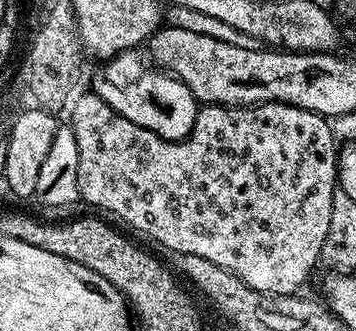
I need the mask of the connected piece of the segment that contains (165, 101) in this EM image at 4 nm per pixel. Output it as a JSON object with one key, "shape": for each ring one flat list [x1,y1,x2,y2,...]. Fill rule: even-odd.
{"shape":[[127,51,117,53,115,57,103,60,102,65,94,73,92,91,112,111,124,115,124,119,132,119,140,127,152,131,169,141,183,141,192,131,194,117,198,114,200,105,195,101,192,91,173,73,167,73,157,67,150,67,147,73,142,73,148,66,141,52]]}

